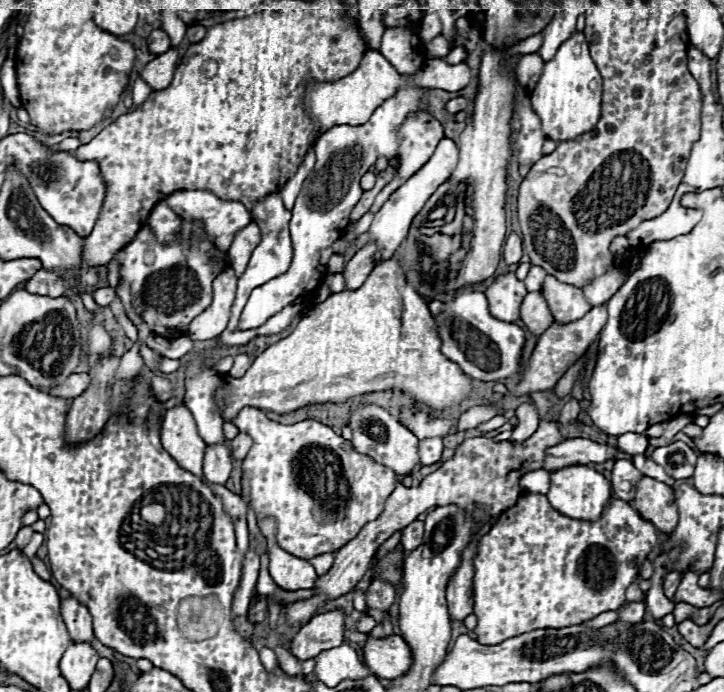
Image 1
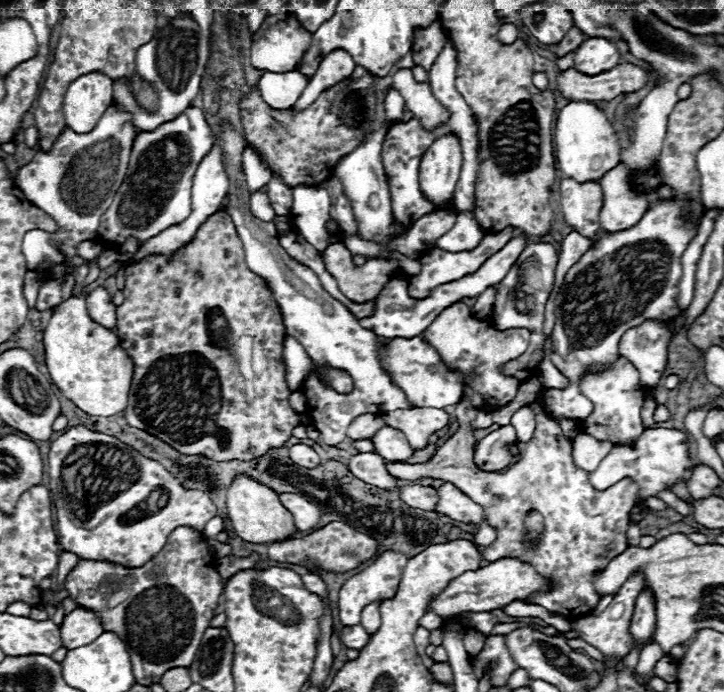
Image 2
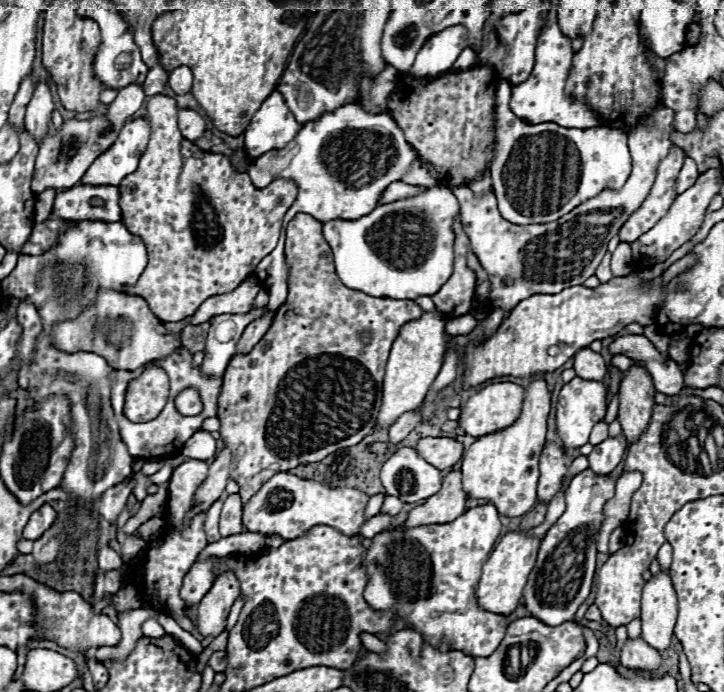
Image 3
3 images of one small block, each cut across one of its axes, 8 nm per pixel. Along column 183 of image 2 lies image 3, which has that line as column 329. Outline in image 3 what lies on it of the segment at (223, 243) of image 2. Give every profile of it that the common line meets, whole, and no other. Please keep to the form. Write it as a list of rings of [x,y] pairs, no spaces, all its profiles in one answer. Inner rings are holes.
[[[298,214],[286,228],[288,300],[274,312],[266,336],[248,354],[230,360],[218,398],[220,436],[232,450],[230,478],[238,482],[242,504],[278,472],[312,464],[338,448],[358,444],[372,432],[382,408],[382,380],[394,338],[400,328],[424,312],[412,300],[374,298],[346,288],[334,270],[332,250],[322,236],[322,222]]]

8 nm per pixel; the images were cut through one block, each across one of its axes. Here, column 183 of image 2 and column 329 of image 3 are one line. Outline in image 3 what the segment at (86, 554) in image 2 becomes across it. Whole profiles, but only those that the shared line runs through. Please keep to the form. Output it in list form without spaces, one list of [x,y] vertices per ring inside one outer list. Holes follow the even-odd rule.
[[[280,472],[272,476],[260,492],[256,492],[250,502],[244,508],[244,528],[248,532],[258,532],[264,536],[280,536],[284,540],[296,540],[306,536],[310,528],[314,526],[332,526],[340,530],[346,536],[354,536],[360,532],[362,524],[368,520],[364,516],[366,504],[368,504],[368,494],[350,488],[350,486],[326,486],[316,480],[302,480],[294,474]]]

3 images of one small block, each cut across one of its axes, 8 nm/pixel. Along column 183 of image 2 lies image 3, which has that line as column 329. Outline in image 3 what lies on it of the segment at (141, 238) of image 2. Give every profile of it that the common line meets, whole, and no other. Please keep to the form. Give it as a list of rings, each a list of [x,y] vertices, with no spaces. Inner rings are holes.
[[[350,104],[304,124],[286,148],[266,152],[252,162],[248,174],[256,188],[264,188],[276,178],[292,178],[300,188],[296,202],[288,208],[283,218],[278,246],[256,266],[256,276],[258,280],[262,280],[264,288],[270,294],[270,310],[276,310],[280,304],[284,304],[288,296],[288,266],[285,258],[285,231],[288,222],[298,212],[306,212],[322,224],[338,218],[358,220],[360,216],[370,214],[376,208],[376,202],[384,188],[392,182],[398,182],[414,158],[414,148],[406,144],[402,130],[398,128],[398,124],[394,124],[392,116],[372,116],[366,114],[360,106]]]

